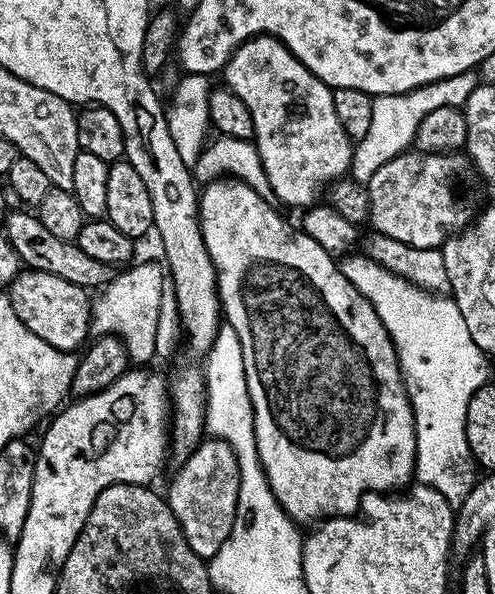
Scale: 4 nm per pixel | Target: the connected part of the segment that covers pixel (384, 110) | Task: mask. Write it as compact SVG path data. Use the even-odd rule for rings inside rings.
M471 70L452 74L452 78L437 80L404 94L384 94L374 97L372 122L368 134L364 134L364 138L360 138L353 145L354 159L350 162L349 179L354 180L357 184L367 184L372 178L372 174L376 174L376 170L380 170L380 166L384 166L384 162L402 155L413 145L414 135L420 122L424 122L424 118L428 118L428 114L432 114L432 110L440 110L440 106L462 108L472 94L472 90L478 88L479 83L479 73Z

